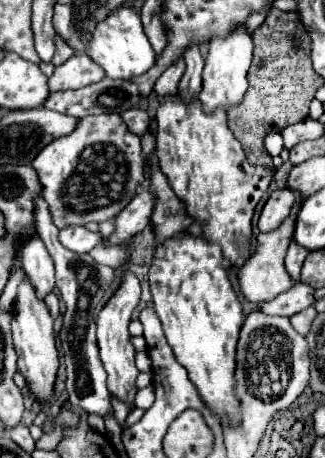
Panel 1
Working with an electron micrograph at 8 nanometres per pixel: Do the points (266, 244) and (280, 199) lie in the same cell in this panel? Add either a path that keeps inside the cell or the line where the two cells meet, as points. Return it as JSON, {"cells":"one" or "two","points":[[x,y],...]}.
{"cells":"two","points":[[261,232],[270,232],[278,228],[283,223],[283,220],[290,216],[290,211],[295,205],[298,195]]}

